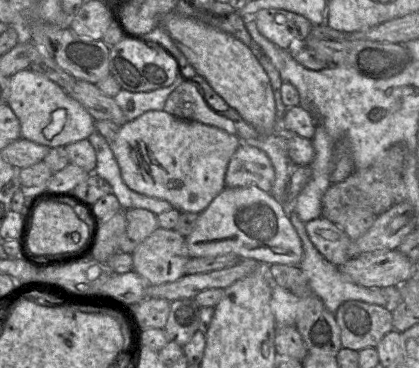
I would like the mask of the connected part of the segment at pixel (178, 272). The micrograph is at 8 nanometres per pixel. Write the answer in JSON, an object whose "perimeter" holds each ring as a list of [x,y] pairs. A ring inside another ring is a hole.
{"perimeter":[[[157,228],[144,239],[131,254],[133,271],[139,274],[147,284],[159,285],[173,282],[185,275],[185,265],[191,258],[186,238],[175,230]]]}

